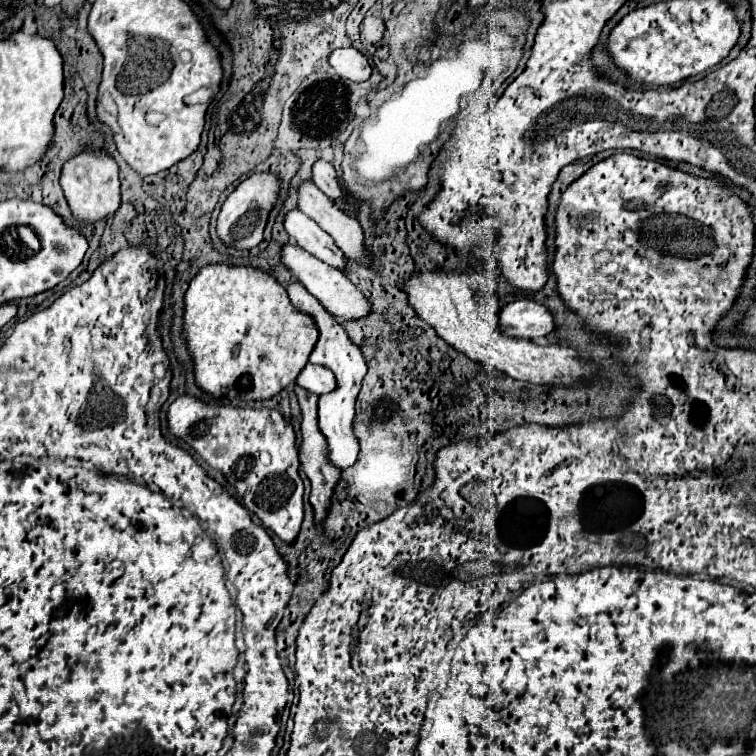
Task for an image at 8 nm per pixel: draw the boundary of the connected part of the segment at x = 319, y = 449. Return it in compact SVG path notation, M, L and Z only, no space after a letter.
M294 386L294 392L298 396L298 402L300 402L300 408L302 408L302 446L300 446L300 462L302 462L302 470L306 472L306 476L310 478L310 484L312 484L312 490L310 490L310 504L314 508L314 522L320 524L328 510L330 510L330 500L332 500L332 494L334 494L334 488L340 480L340 472L336 472L336 468L332 468L328 464L328 458L324 456L324 436L322 432L318 430L318 424L316 424L316 412L318 412L318 396L304 390L302 386Z

